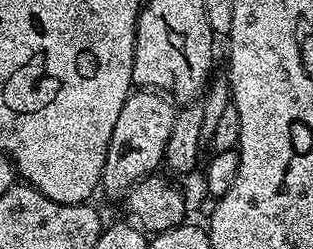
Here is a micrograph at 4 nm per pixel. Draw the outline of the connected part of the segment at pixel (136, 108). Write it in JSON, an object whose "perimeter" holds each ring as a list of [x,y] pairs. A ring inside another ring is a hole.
{"perimeter":[[[132,93],[124,101],[124,109],[120,109],[120,117],[116,117],[116,129],[112,129],[112,141],[104,157],[100,184],[103,192],[125,196],[134,184],[163,166],[165,146],[173,133],[176,111],[169,98],[154,98],[158,99],[137,99],[137,94]]]}

